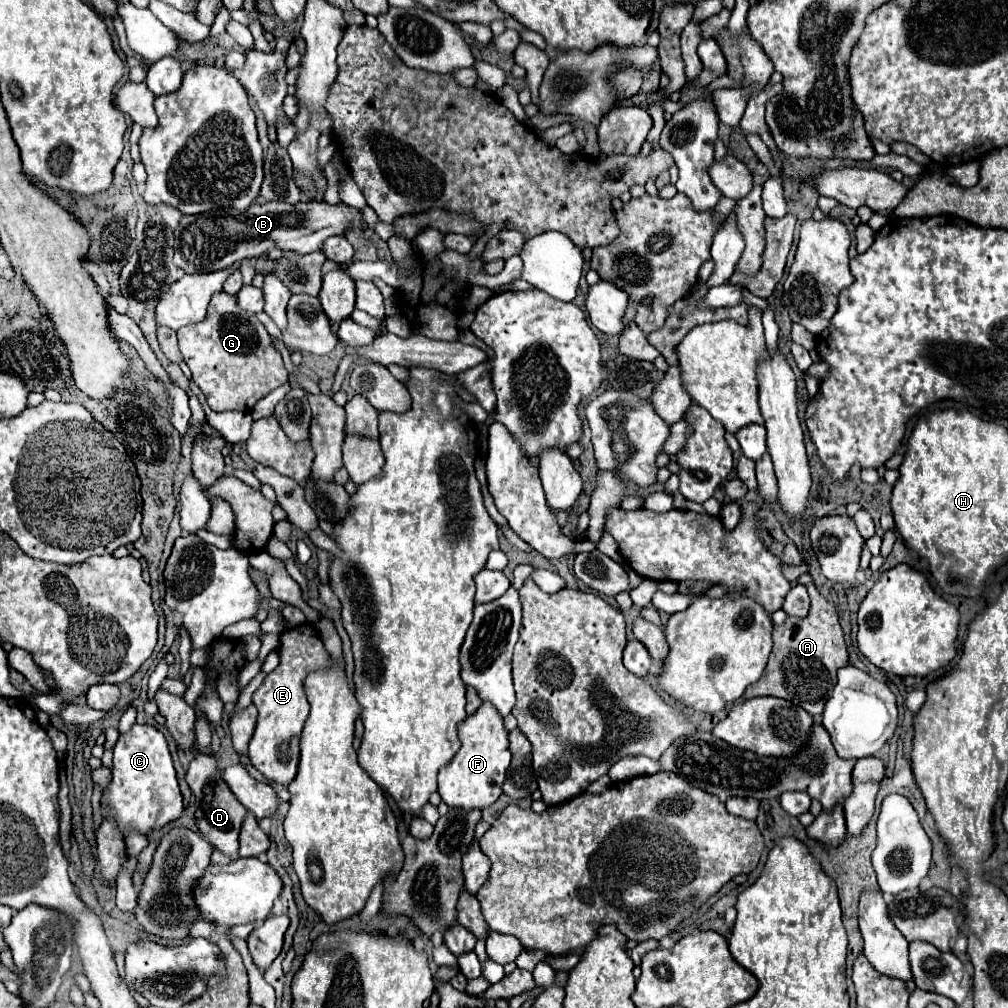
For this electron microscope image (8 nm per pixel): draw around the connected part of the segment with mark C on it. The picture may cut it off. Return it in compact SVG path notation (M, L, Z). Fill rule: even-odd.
M134 724L130 732L122 734L114 746L112 758L112 780L100 800L102 820L116 820L122 836L128 832L148 834L154 828L162 828L176 820L184 812L182 792L176 782L176 770L168 744L154 726Z

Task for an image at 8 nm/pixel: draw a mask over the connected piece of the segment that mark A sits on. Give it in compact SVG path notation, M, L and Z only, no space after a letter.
M808 584L810 594L810 612L804 618L786 618L782 626L774 626L774 648L766 666L766 672L758 682L746 688L742 700L756 696L776 696L790 700L802 706L812 716L820 716L830 692L836 684L838 668L848 664L848 650L844 634L838 622L836 608L816 590L814 584Z

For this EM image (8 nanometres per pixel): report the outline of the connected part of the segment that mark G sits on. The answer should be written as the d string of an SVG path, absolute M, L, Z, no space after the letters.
M226 292L212 296L202 322L178 330L178 342L182 358L192 372L192 382L202 390L206 404L214 412L250 412L260 398L288 382L282 356L274 348L274 342L270 344L266 328L258 322L256 314L242 310L234 296Z

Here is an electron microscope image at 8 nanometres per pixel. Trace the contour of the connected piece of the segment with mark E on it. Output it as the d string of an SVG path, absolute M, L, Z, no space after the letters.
M300 624L284 630L280 636L278 652L280 664L264 678L262 686L252 696L252 702L258 708L258 724L248 746L248 756L252 760L252 766L260 770L268 780L288 786L298 770L300 736L310 708L304 694L304 678L314 670L328 668L330 656L312 624Z

